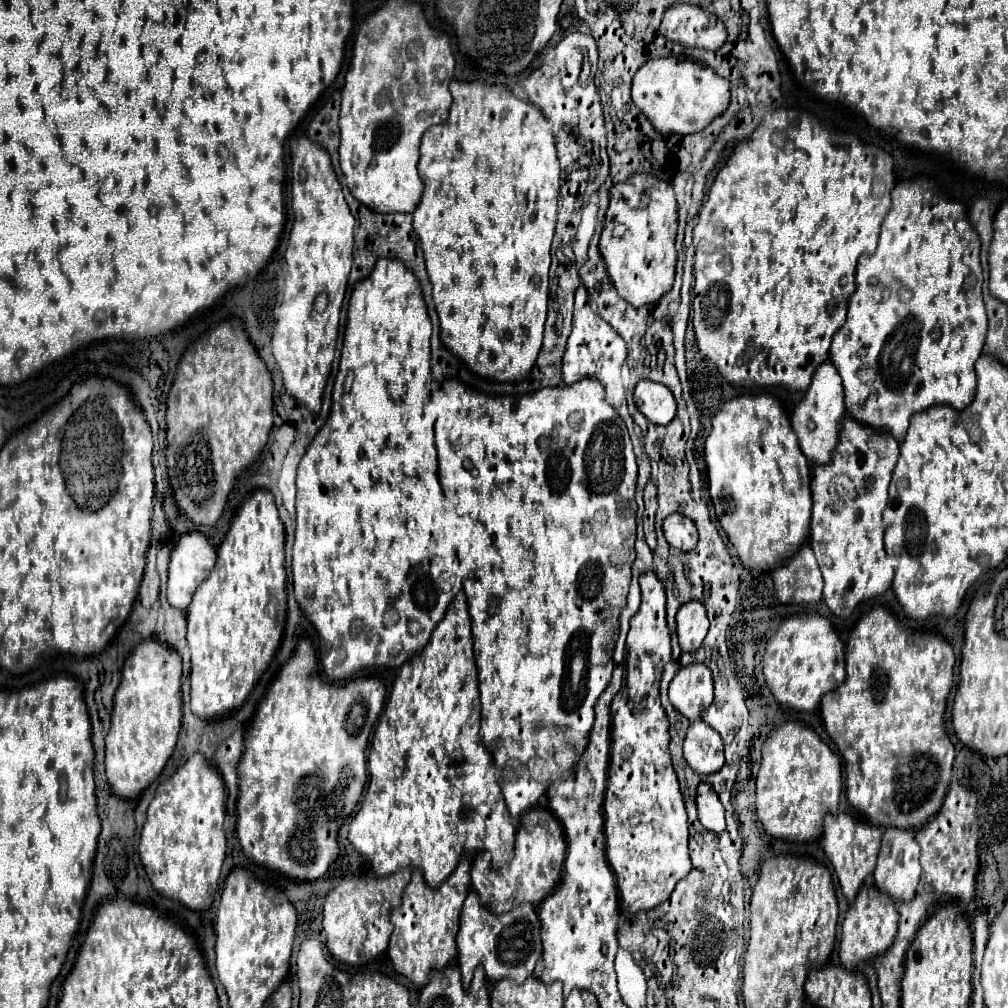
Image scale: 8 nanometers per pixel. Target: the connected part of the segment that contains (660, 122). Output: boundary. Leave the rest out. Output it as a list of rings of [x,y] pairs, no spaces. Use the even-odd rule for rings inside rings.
[[[663,57],[645,63],[633,75],[631,97],[643,117],[651,121],[661,135],[691,135],[703,131],[729,105],[729,81],[713,69],[701,67],[683,57]]]

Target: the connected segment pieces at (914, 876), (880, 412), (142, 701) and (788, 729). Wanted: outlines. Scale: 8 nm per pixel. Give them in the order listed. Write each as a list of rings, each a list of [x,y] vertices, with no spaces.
[[[885,827],[881,837],[881,851],[875,867],[875,885],[879,891],[891,895],[895,901],[911,901],[915,897],[915,887],[919,883],[921,865],[919,865],[919,843],[915,841],[913,831]]]
[[[927,177],[897,181],[891,199],[893,205],[883,221],[877,249],[859,257],[857,289],[847,299],[847,319],[833,335],[829,359],[843,379],[851,415],[869,427],[887,429],[903,441],[913,413],[939,403],[961,411],[975,397],[973,365],[985,343],[987,313],[981,299],[979,235],[967,211],[951,211],[953,199],[947,197],[935,179]]]
[[[155,639],[143,641],[137,645],[131,655],[125,659],[123,677],[115,693],[115,707],[111,713],[111,729],[105,737],[105,771],[107,781],[117,795],[127,799],[137,797],[145,787],[149,787],[165,767],[167,759],[173,753],[177,735],[181,729],[181,657],[173,647],[159,643]]]
[[[789,721],[785,727],[775,727],[761,747],[761,769],[757,773],[757,817],[765,831],[777,839],[809,841],[821,835],[823,817],[827,811],[839,809],[841,795],[841,761],[829,745],[815,733],[813,727]]]

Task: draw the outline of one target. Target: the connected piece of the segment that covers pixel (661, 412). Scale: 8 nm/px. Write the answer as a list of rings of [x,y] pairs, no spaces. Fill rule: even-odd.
[[[643,379],[635,387],[635,403],[639,411],[655,425],[669,425],[677,413],[673,393],[663,385]]]

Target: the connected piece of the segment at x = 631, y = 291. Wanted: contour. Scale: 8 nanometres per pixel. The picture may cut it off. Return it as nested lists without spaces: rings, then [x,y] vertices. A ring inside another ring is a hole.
[[[633,175],[627,183],[611,189],[607,223],[599,241],[607,273],[629,305],[655,305],[667,295],[675,281],[675,235],[677,235],[677,203],[671,185],[651,175]]]

